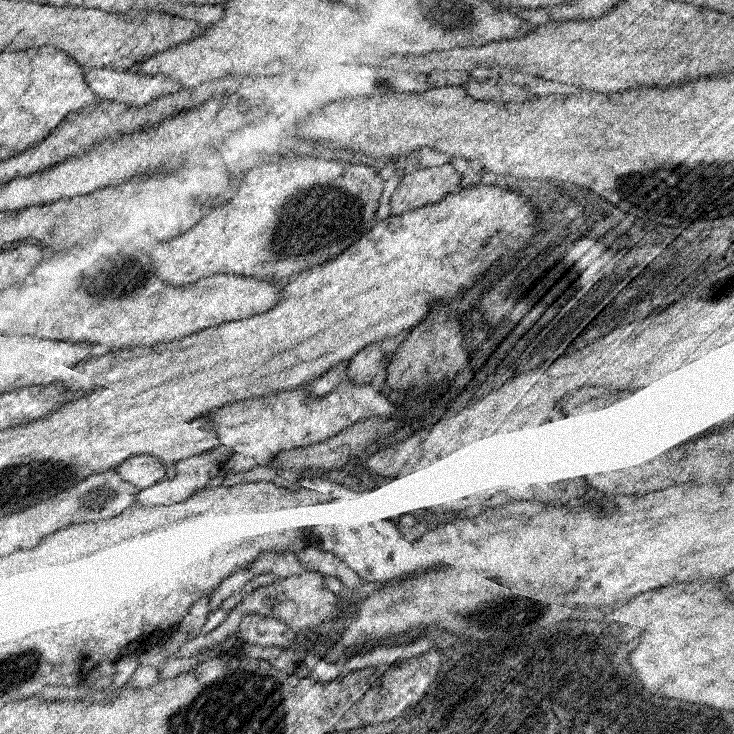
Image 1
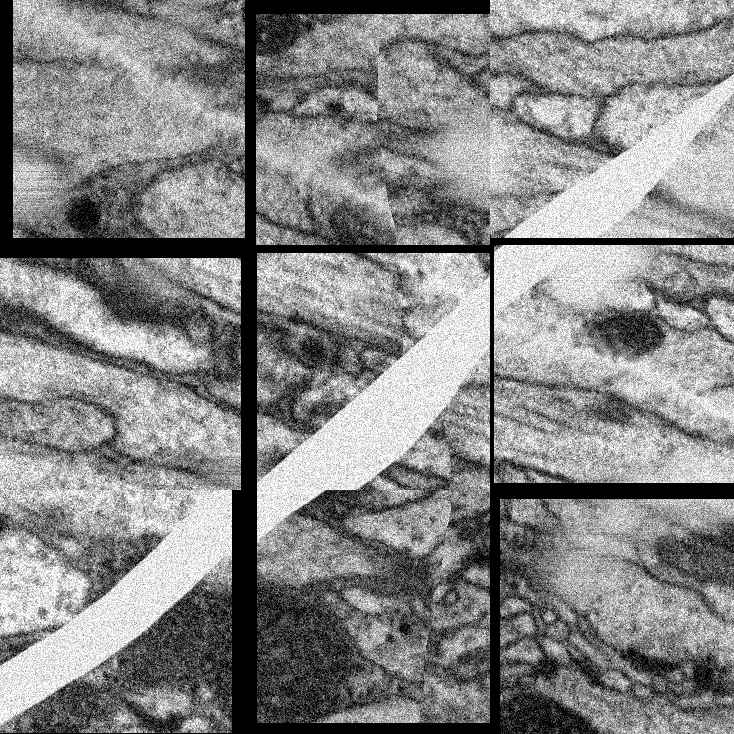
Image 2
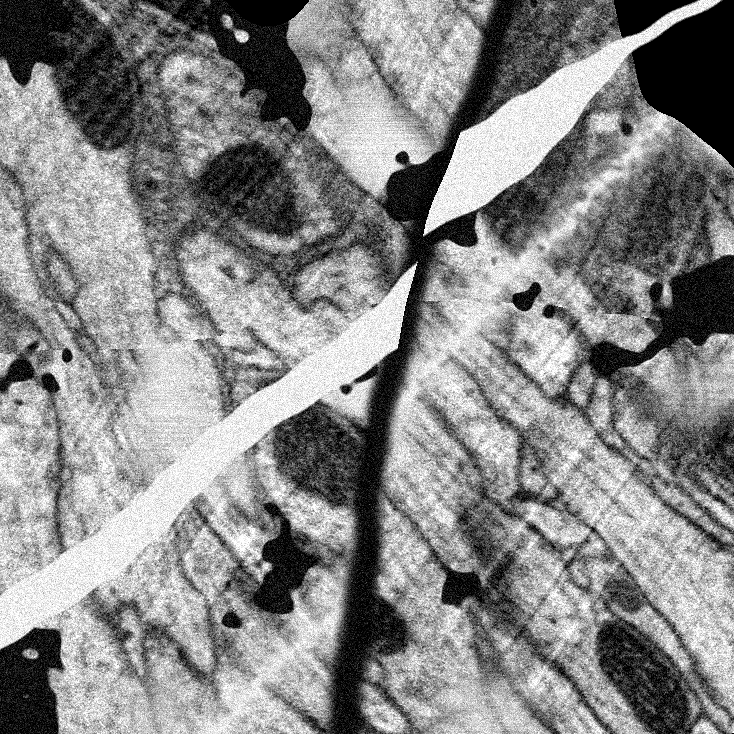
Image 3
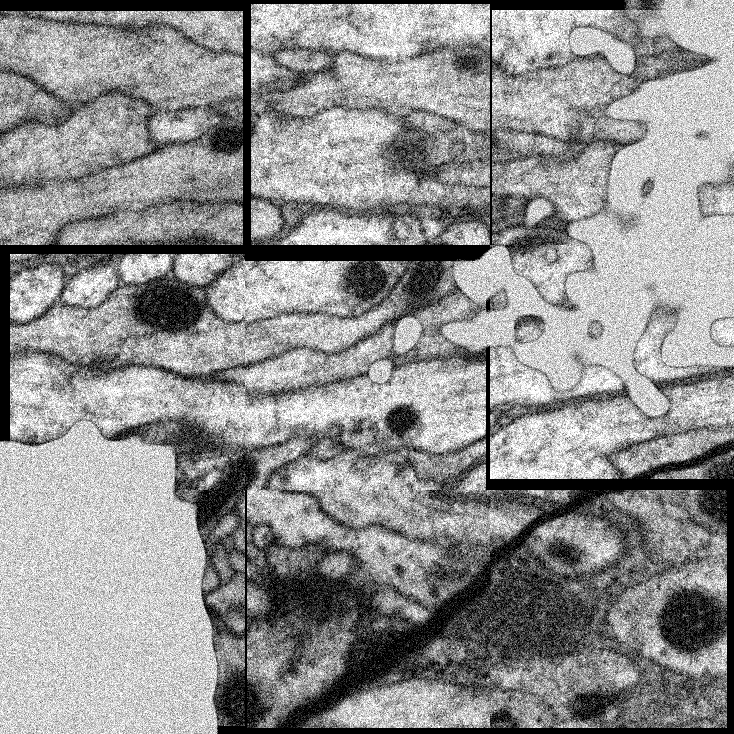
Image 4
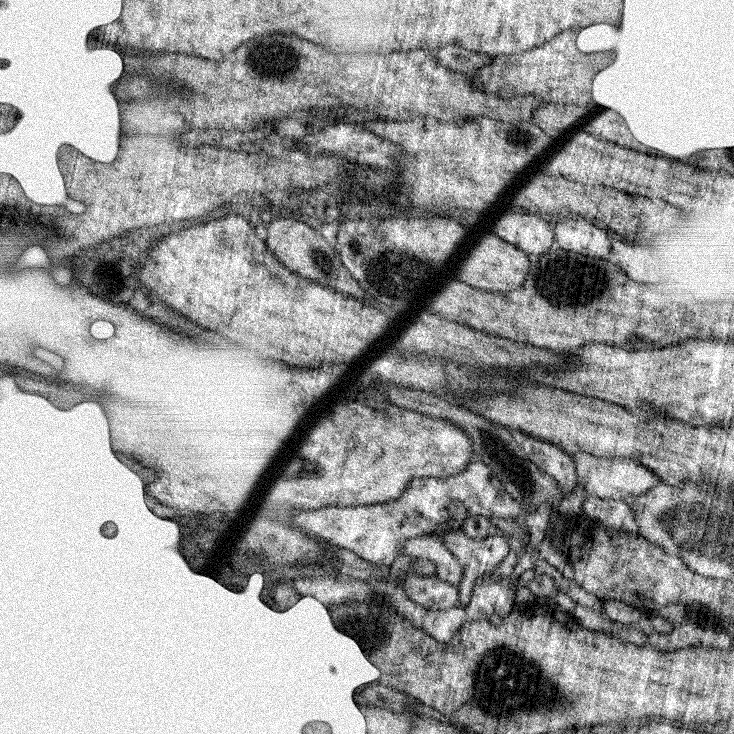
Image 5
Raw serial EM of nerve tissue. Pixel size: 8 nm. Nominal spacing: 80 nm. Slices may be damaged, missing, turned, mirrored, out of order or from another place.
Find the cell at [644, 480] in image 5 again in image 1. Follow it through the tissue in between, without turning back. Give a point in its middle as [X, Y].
[143, 471]

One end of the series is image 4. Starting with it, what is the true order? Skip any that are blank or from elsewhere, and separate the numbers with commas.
4, 5, 2, 1, 3

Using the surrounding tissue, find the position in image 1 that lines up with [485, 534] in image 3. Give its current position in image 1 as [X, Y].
[167, 393]

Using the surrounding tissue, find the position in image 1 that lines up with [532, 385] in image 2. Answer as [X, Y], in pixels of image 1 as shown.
[193, 332]

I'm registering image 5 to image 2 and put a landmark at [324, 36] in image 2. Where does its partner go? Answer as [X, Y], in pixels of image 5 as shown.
[327, 67]

